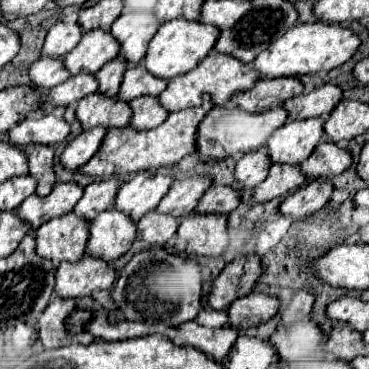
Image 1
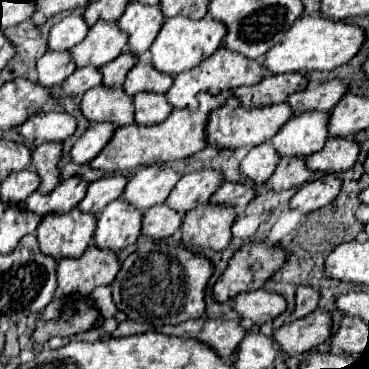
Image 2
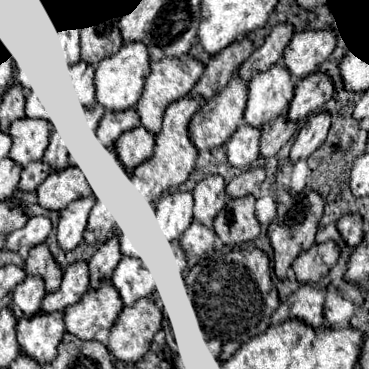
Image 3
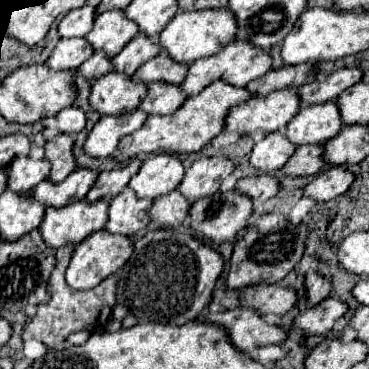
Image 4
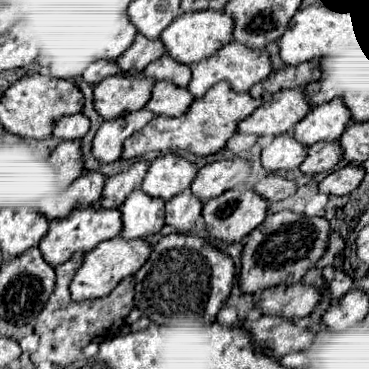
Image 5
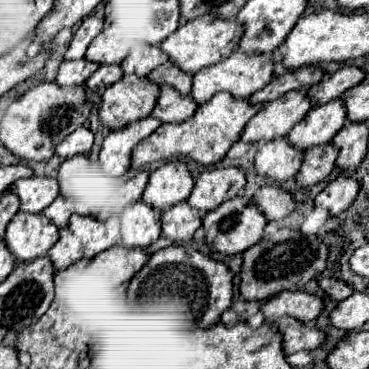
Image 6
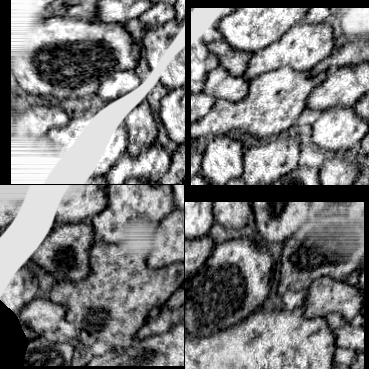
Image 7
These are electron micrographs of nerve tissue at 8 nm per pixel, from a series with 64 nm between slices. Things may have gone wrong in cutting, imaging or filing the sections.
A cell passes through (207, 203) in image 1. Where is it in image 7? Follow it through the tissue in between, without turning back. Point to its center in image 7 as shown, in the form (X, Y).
(335, 177)

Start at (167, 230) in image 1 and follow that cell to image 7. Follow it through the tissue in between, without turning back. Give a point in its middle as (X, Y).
(230, 210)

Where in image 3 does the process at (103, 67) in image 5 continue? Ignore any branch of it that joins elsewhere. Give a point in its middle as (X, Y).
(34, 175)

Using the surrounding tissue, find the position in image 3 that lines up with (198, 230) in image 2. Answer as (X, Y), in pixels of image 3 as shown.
(231, 236)

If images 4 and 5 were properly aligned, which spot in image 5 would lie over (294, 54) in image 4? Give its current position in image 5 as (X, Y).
(288, 59)

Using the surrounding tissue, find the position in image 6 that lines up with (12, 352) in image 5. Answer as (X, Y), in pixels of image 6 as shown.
(4, 366)

